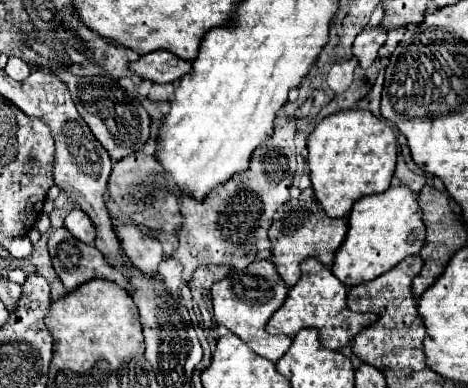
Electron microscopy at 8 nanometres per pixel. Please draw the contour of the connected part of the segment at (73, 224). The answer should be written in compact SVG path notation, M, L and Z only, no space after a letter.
M75 207L65 217L65 229L71 231L71 235L75 235L75 239L79 239L83 243L93 243L95 241L95 227L93 227L91 219L79 207Z

